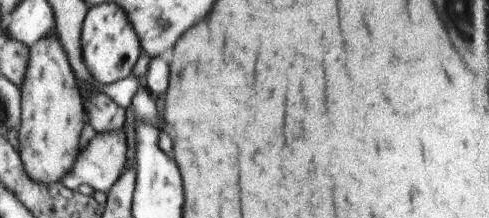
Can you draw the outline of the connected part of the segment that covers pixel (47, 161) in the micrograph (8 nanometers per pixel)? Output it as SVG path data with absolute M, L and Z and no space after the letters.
M55 36L41 38L29 47L27 76L20 92L18 150L25 172L37 184L62 183L63 176L75 168L75 160L81 154L80 138L88 122L85 121L84 104L67 53Z

